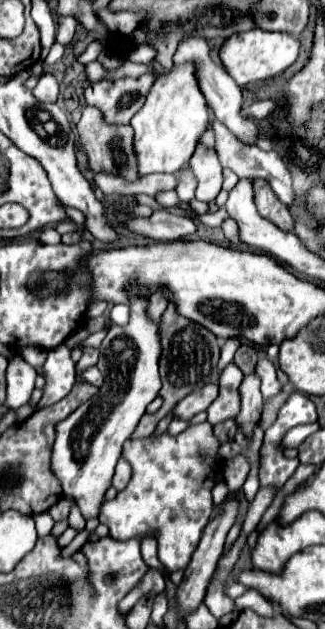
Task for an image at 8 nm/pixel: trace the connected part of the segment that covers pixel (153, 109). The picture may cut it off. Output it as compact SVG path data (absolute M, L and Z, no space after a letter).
M174 65L168 75L154 81L144 107L132 119L138 175L146 177L150 173L174 173L184 167L194 153L196 141L208 127L208 105L196 83L194 69L190 65Z

